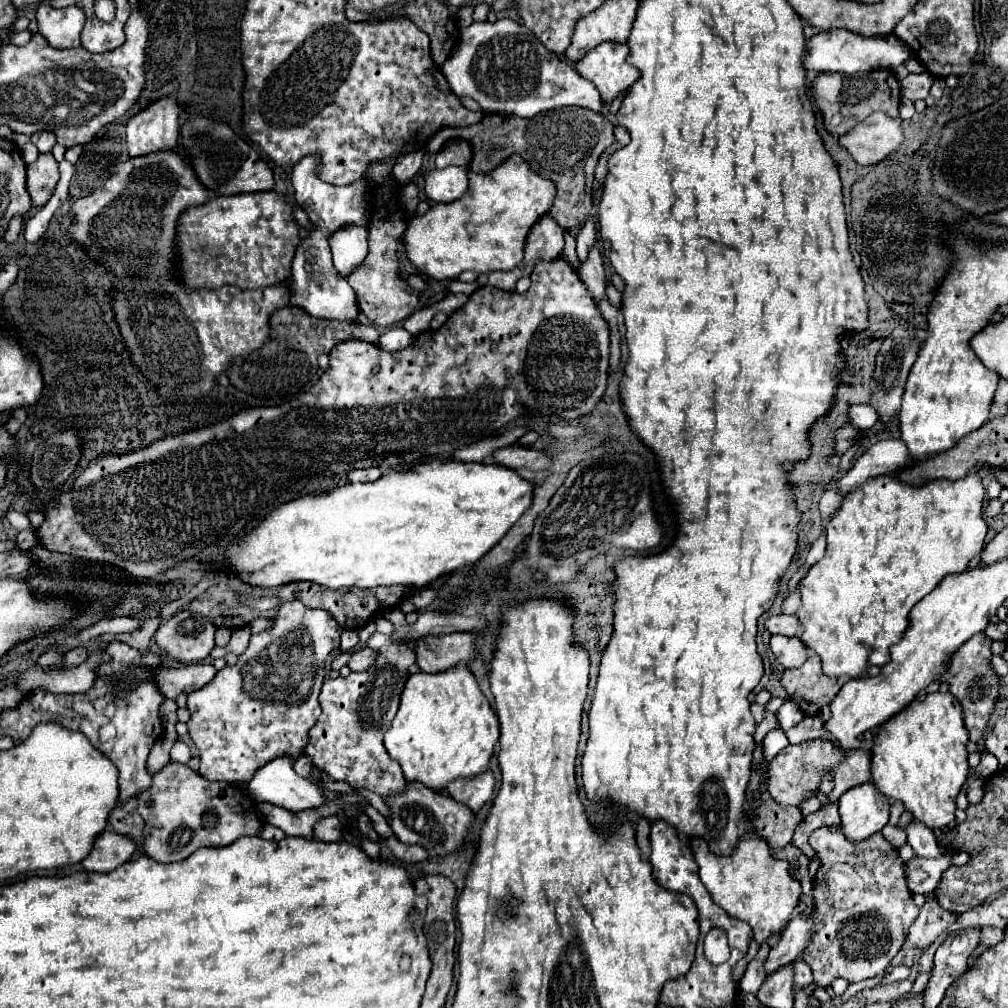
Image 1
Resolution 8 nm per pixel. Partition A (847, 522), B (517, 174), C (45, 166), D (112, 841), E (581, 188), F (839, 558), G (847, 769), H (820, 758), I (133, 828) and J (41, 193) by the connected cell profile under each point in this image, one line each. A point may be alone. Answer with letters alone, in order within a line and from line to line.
A F
B
C J
D
E
G
H
I

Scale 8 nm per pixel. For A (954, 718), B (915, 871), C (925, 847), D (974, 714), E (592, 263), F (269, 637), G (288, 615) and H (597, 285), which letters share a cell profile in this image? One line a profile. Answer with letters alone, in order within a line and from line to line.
A
B
C
D
E H
F G

